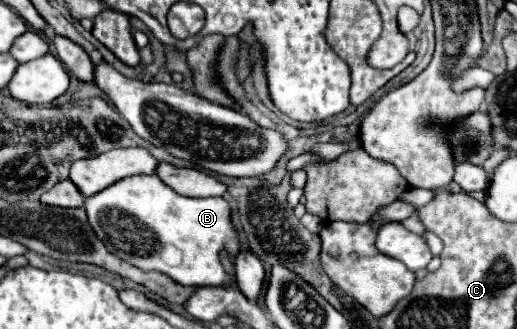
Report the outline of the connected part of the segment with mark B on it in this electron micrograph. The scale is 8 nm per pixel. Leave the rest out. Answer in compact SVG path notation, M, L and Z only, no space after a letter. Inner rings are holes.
M142 174L124 178L108 186L108 190L86 198L84 208L96 236L104 242L108 252L116 254L124 262L130 262L146 272L162 272L180 286L234 286L232 276L226 274L220 262L222 250L226 250L230 256L238 256L240 252L238 232L232 224L232 208L224 198L186 198L172 192L170 186L166 186L156 174Z

